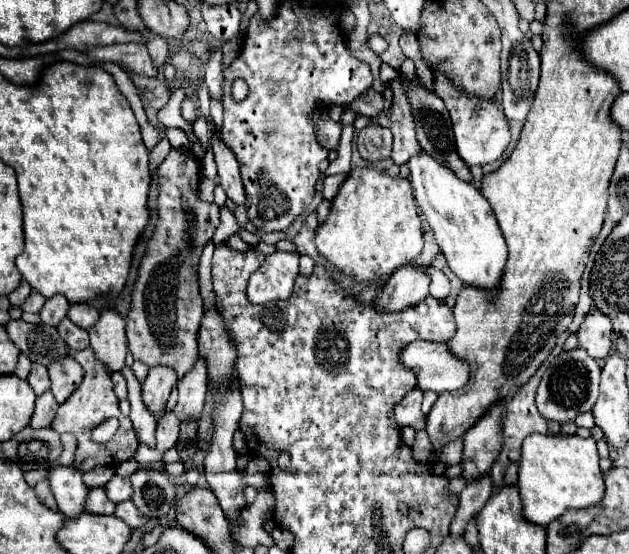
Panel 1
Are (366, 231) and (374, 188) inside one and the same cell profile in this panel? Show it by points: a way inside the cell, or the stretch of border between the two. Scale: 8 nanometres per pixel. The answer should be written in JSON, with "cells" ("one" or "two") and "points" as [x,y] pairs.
{"cells":"one","points":[[370,210]]}

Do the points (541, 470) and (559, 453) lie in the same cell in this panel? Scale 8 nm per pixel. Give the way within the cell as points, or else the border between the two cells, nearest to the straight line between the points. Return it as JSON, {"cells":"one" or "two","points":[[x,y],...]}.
{"cells":"one","points":[[539,466]]}

